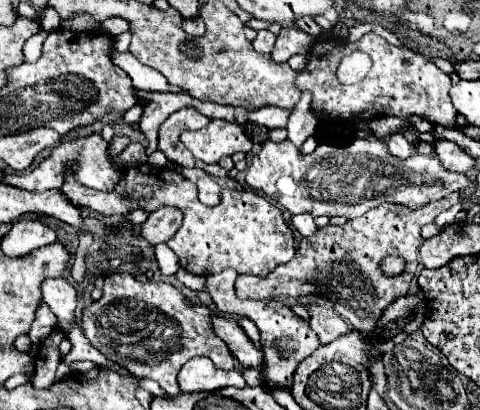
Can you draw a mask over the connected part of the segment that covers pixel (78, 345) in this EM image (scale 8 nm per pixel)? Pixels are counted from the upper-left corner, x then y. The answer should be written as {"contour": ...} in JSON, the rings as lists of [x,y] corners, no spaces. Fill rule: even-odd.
{"contour":[[[72,324],[72,326],[70,326],[68,338],[70,338],[70,342],[72,342],[72,350],[70,350],[70,354],[64,358],[66,364],[72,364],[72,362],[76,362],[76,360],[90,360],[90,362],[94,362],[94,364],[104,364],[104,366],[108,366],[108,368],[112,368],[112,370],[116,370],[116,372],[128,374],[128,370],[124,370],[122,366],[110,362],[110,360],[104,358],[98,350],[94,350],[94,346],[84,338],[84,334],[82,334],[82,330],[80,330],[78,324]]]}

